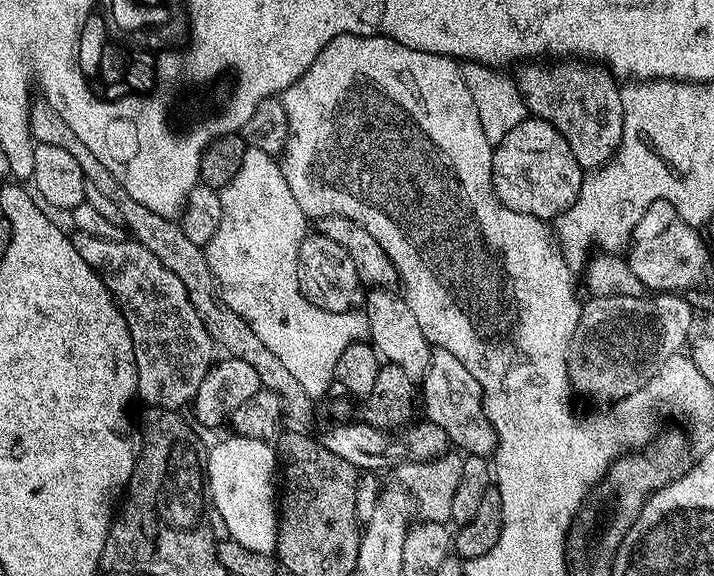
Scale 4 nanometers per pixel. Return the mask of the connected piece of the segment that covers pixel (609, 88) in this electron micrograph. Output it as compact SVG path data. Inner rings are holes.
M556 62L552 69L539 68L536 64L539 63L525 63L521 67L525 68L514 76L525 109L535 119L550 122L550 126L566 138L580 168L604 167L616 155L622 138L624 107L617 77L599 62Z

